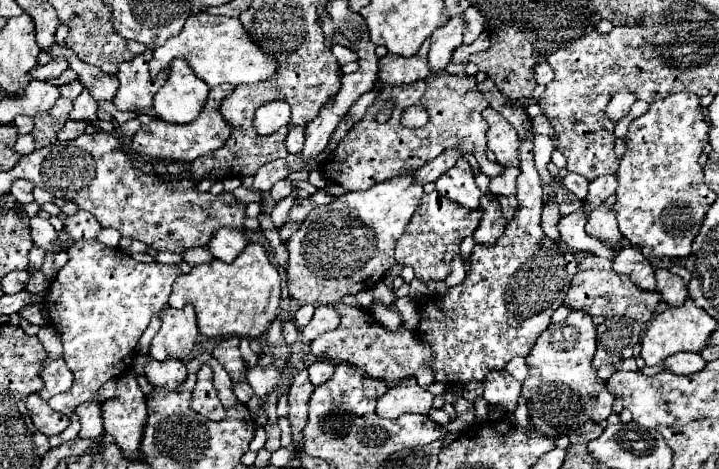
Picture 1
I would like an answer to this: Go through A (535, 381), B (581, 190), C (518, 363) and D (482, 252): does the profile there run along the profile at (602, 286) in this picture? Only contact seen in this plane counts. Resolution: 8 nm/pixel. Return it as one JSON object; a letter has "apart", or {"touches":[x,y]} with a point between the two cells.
{"A":{"touches":[583,311]},"B":"apart","C":"apart","D":{"touches":[569,288]}}

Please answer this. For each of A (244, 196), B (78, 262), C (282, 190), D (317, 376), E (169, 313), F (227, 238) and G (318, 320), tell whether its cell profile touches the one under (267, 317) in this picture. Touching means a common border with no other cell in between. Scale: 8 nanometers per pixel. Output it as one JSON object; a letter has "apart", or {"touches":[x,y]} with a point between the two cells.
{"A":"apart","B":{"touches":[171,288]},"C":"apart","D":"apart","E":{"touches":[194,312]},"F":{"touches":[235,258]},"G":"apart"}

